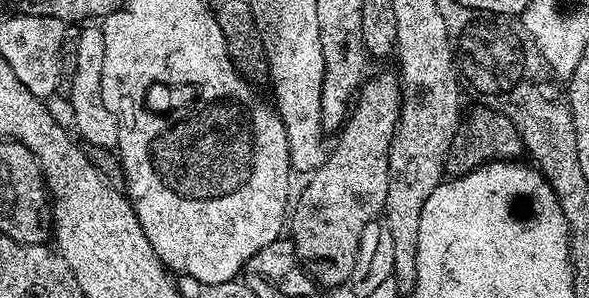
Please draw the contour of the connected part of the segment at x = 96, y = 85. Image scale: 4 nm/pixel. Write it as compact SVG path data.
M93 22L86 23L82 28L85 29L77 36L77 53L71 56L75 78L71 78L71 90L67 93L69 108L73 111L73 124L77 127L76 135L84 143L113 150L119 142L119 126L116 112L107 110L107 102L103 102L103 34Z

